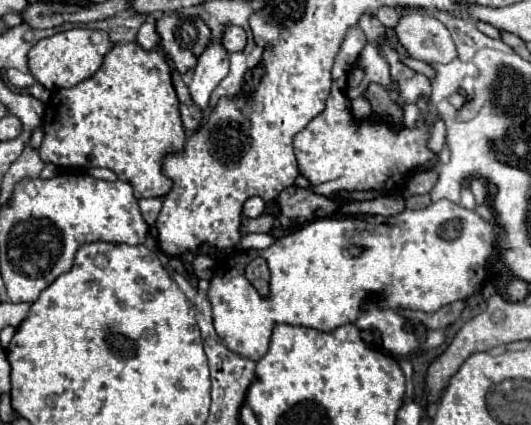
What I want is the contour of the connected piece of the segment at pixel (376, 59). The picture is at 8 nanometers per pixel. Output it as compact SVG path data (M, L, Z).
M368 44L362 50L362 54L358 58L358 66L364 70L364 84L376 82L376 84L384 86L386 90L394 88L394 80L390 78L390 68L374 44Z

